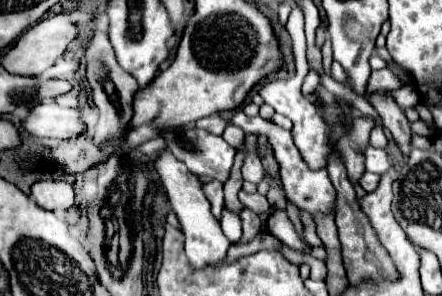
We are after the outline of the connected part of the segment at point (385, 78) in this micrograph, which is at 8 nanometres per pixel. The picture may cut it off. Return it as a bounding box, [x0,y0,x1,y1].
[368,68,402,94]

